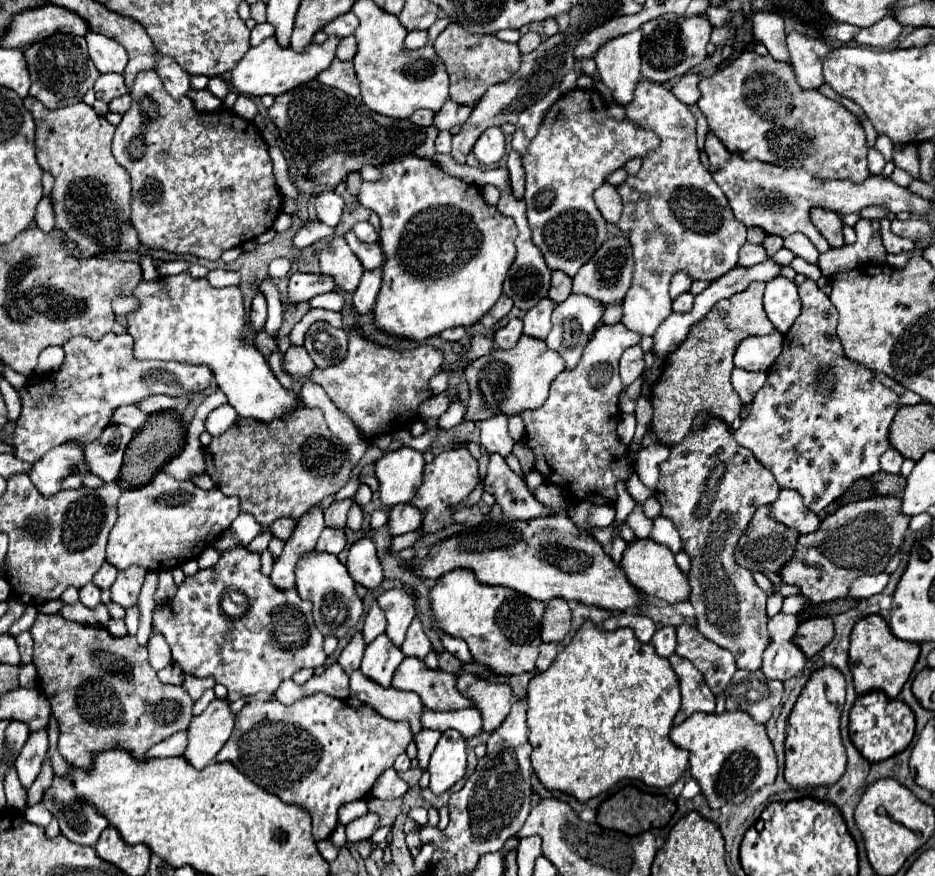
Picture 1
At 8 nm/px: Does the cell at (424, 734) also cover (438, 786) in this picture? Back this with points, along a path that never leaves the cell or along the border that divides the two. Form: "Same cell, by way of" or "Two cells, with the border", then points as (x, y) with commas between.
Two cells, with the border (427, 770), (431, 755), (433, 755), (441, 735), (443, 735), (442, 732)

